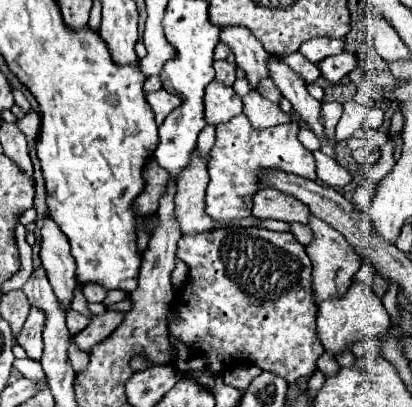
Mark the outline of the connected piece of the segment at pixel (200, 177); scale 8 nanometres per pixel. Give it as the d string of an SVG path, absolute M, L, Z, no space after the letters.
M198 148L190 154L190 164L178 176L178 192L176 192L176 216L182 234L206 232L214 228L212 218L206 214L204 190L208 184L206 160L198 154Z

